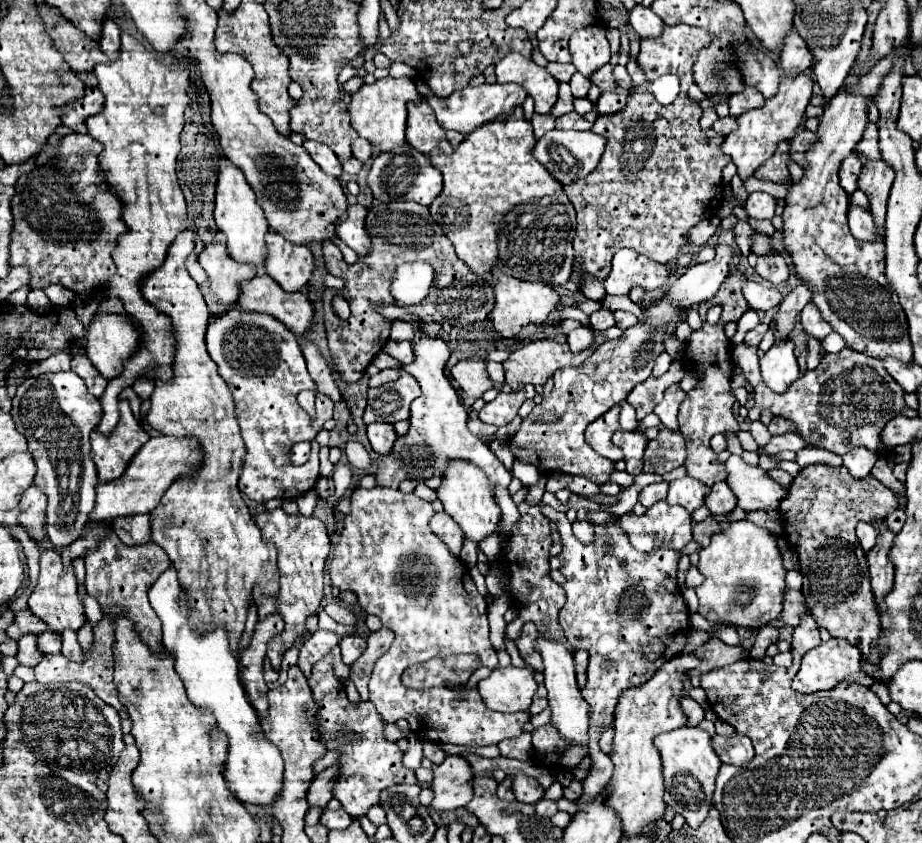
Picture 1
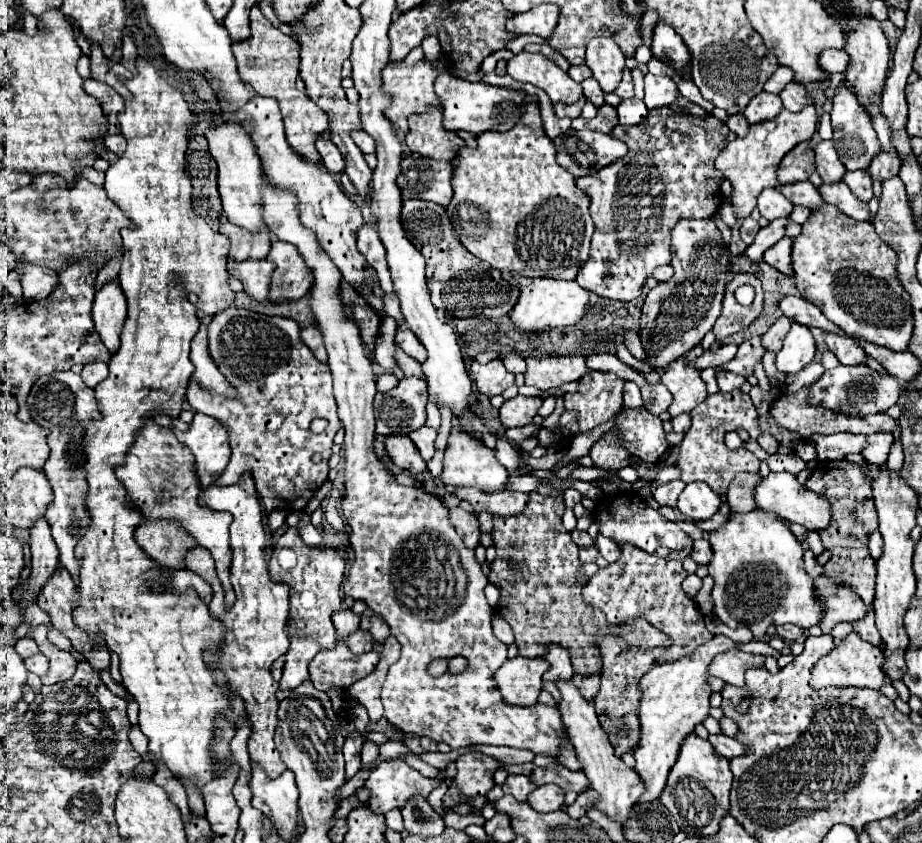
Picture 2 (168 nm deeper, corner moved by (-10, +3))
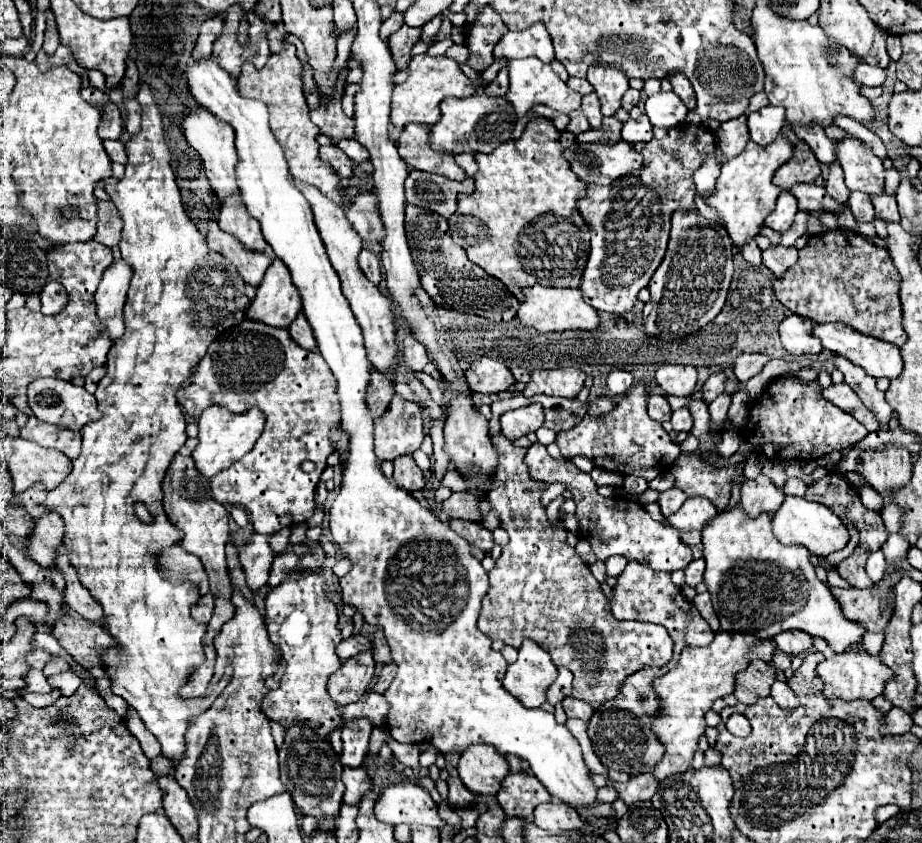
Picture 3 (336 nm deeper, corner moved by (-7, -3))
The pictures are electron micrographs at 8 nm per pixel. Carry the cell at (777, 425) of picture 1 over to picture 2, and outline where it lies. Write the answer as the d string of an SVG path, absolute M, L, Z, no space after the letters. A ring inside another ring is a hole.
M802 388L794 394L780 394L772 408L770 408L770 414L772 418L776 420L776 424L780 428L786 428L790 432L796 432L802 440L810 440L814 434L822 434L822 436L828 436L828 434L838 434L838 432L852 432L852 434L874 434L874 432L880 432L882 428L886 428L886 432L894 432L898 428L898 422L892 420L890 416L886 414L874 414L874 416L848 416L848 414L840 414L840 412L832 412L828 408L822 408L822 406L812 406L808 404L808 388Z

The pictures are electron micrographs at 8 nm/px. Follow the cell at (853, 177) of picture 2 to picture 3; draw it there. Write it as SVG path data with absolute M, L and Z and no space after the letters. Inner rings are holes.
M857 190L851 192L847 206L851 208L851 212L853 212L857 222L871 222L875 218L869 194L863 194L863 192L857 192Z

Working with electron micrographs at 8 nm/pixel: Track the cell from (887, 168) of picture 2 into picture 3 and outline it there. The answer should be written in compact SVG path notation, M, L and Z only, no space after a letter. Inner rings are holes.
M883 188L883 194L875 194L875 198L871 198L873 206L875 206L875 214L883 220L899 220L899 212L897 212L897 202L895 196L889 194Z

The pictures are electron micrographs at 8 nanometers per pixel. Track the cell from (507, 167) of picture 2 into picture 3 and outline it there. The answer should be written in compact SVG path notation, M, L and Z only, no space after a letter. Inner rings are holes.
M531 118L519 140L507 140L491 154L475 154L479 170L473 176L473 194L457 196L457 212L449 218L453 242L463 246L467 258L489 276L499 278L507 289L524 302L522 289L545 280L545 286L577 288L589 256L589 226L581 218L575 200L585 194L583 182L571 182L569 162L563 158L559 132L549 118Z

